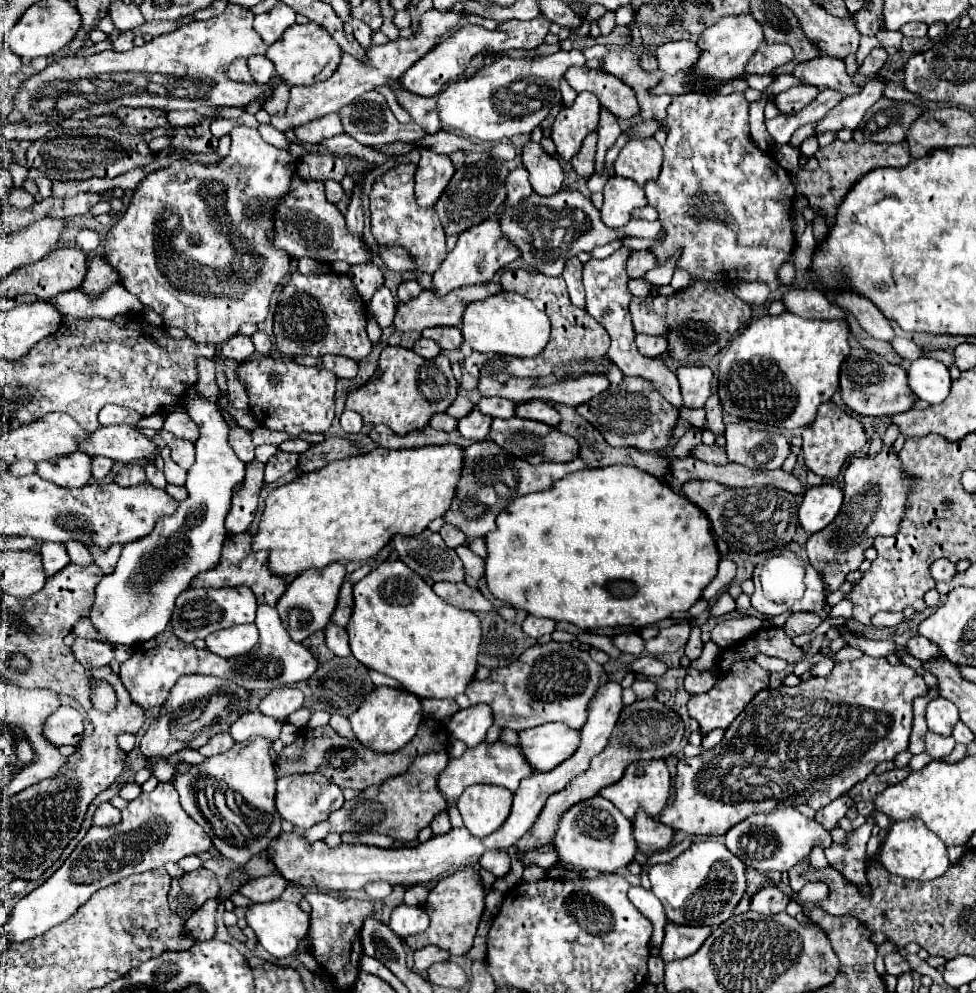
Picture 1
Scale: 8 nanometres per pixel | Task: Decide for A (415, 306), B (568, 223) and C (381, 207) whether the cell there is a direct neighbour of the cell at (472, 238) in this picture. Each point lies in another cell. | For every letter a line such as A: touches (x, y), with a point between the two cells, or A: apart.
A: touches (458, 289)
B: touches (505, 238)
C: touches (440, 263)

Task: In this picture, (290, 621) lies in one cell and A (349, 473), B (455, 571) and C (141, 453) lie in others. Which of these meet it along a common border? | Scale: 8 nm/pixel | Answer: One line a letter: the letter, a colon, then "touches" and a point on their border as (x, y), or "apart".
A: touches (318, 568)
B: apart
C: apart

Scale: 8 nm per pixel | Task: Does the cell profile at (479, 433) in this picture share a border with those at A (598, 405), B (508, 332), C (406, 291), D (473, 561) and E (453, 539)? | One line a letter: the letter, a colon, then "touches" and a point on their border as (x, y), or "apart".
A: apart
B: apart
C: apart
D: apart
E: apart

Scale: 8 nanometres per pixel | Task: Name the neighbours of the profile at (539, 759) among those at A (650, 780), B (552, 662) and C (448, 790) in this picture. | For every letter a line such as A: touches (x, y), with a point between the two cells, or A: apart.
A: apart
B: touches (550, 722)
C: touches (524, 757)

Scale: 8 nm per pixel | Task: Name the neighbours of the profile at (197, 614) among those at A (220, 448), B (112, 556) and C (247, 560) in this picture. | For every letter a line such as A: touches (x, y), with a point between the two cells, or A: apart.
A: touches (174, 606)
B: apart
C: touches (251, 591)

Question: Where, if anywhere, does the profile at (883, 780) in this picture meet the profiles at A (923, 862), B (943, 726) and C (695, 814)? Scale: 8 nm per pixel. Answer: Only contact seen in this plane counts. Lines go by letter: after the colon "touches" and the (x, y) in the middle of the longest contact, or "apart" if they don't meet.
A: apart
B: apart
C: touches (859, 782)

